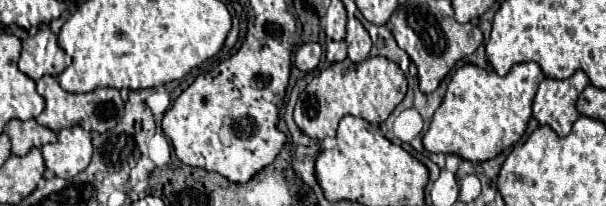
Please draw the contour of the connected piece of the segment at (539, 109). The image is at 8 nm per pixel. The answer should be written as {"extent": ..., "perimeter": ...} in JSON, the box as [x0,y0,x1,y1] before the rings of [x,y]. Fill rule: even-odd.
{"extent":[533,70,589,136],"perimeter":[[[577,70],[571,78],[565,80],[545,78],[539,84],[533,102],[533,116],[537,122],[551,126],[559,136],[567,136],[573,122],[579,118],[575,102],[587,84],[589,78],[583,70]]]}

